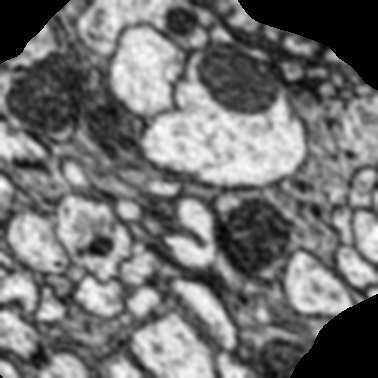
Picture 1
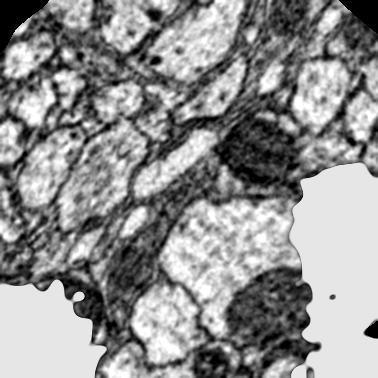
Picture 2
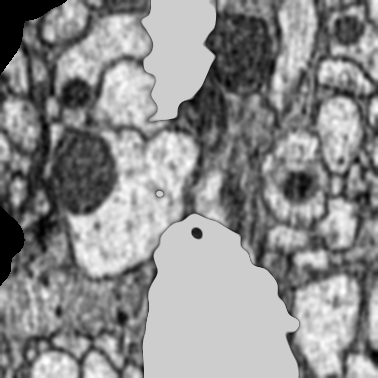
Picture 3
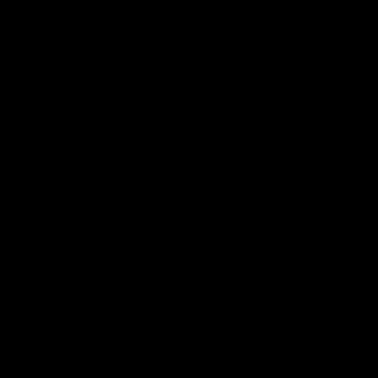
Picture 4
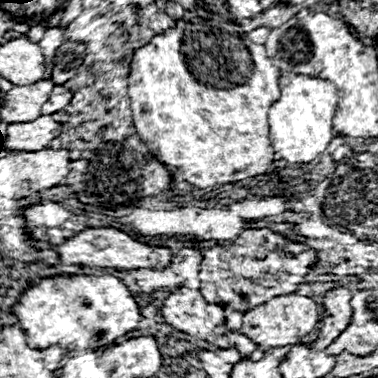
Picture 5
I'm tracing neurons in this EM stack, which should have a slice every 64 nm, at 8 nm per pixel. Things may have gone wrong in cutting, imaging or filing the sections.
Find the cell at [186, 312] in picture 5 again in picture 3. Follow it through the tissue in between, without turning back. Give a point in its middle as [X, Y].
[338, 230]

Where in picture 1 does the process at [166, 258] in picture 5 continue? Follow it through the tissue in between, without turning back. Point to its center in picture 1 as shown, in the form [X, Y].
[197, 296]

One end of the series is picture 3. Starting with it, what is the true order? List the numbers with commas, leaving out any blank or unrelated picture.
3, 1, 2, 5

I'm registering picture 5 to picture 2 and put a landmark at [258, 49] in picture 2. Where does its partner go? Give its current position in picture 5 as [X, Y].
[33, 250]

